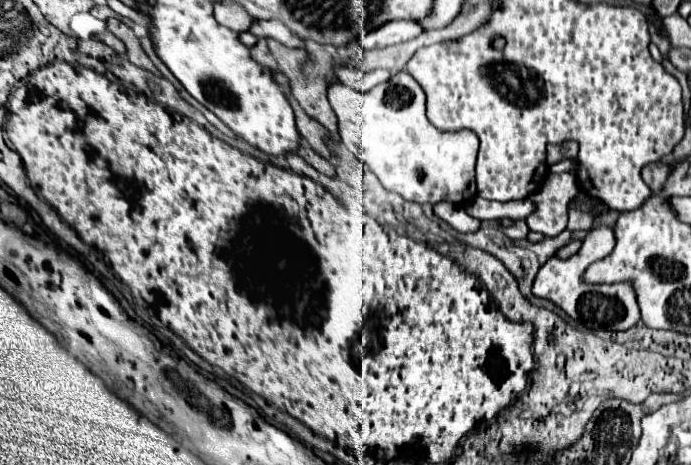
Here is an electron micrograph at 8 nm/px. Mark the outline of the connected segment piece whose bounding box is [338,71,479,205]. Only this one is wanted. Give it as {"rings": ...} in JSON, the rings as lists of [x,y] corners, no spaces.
{"rings":[[[404,71],[392,75],[386,83],[376,85],[372,91],[362,95],[362,119],[354,119],[356,123],[338,123],[338,133],[342,143],[358,157],[360,163],[364,163],[384,185],[384,189],[402,195],[408,201],[416,203],[440,203],[450,201],[464,205],[476,195],[475,165],[479,149],[479,139],[468,129],[448,133],[436,129],[426,119],[426,97],[420,85]]]}

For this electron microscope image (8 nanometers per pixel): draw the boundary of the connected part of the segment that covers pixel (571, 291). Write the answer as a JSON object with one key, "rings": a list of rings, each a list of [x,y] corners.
{"rings":[[[600,227],[600,229],[592,229],[580,251],[574,253],[570,259],[562,261],[558,257],[548,259],[534,281],[532,293],[536,297],[548,299],[554,305],[558,305],[562,311],[566,311],[574,321],[578,321],[580,325],[584,325],[586,329],[610,329],[610,331],[624,331],[636,325],[636,321],[640,319],[640,309],[636,303],[636,295],[632,285],[628,283],[602,283],[602,285],[590,285],[586,281],[582,281],[582,273],[586,271],[586,267],[596,261],[596,259],[604,259],[612,249],[614,249],[614,231],[610,227]]]}

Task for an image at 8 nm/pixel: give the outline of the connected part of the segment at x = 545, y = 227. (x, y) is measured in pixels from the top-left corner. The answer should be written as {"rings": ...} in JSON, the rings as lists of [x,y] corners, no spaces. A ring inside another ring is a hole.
{"rings":[[[548,173],[546,182],[530,199],[536,201],[536,211],[526,219],[530,231],[546,237],[556,237],[566,229],[568,203],[578,193],[573,173]]]}

